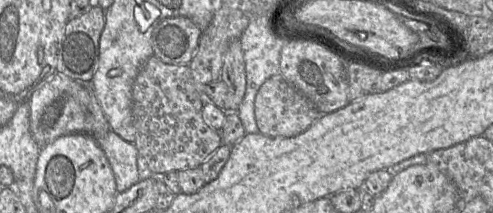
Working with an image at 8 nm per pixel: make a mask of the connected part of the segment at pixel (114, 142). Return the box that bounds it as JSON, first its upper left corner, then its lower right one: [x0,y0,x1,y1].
[97,130,141,193]

